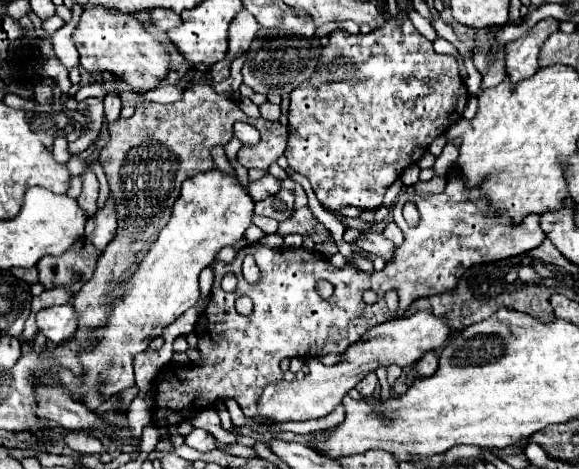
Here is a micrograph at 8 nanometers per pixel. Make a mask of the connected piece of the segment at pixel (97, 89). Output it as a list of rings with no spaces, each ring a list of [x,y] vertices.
[[[96,83],[96,85],[86,85],[86,87],[82,87],[82,89],[74,95],[74,99],[76,99],[76,101],[84,101],[86,97],[98,97],[98,99],[104,99],[104,95],[106,95],[106,91]]]

